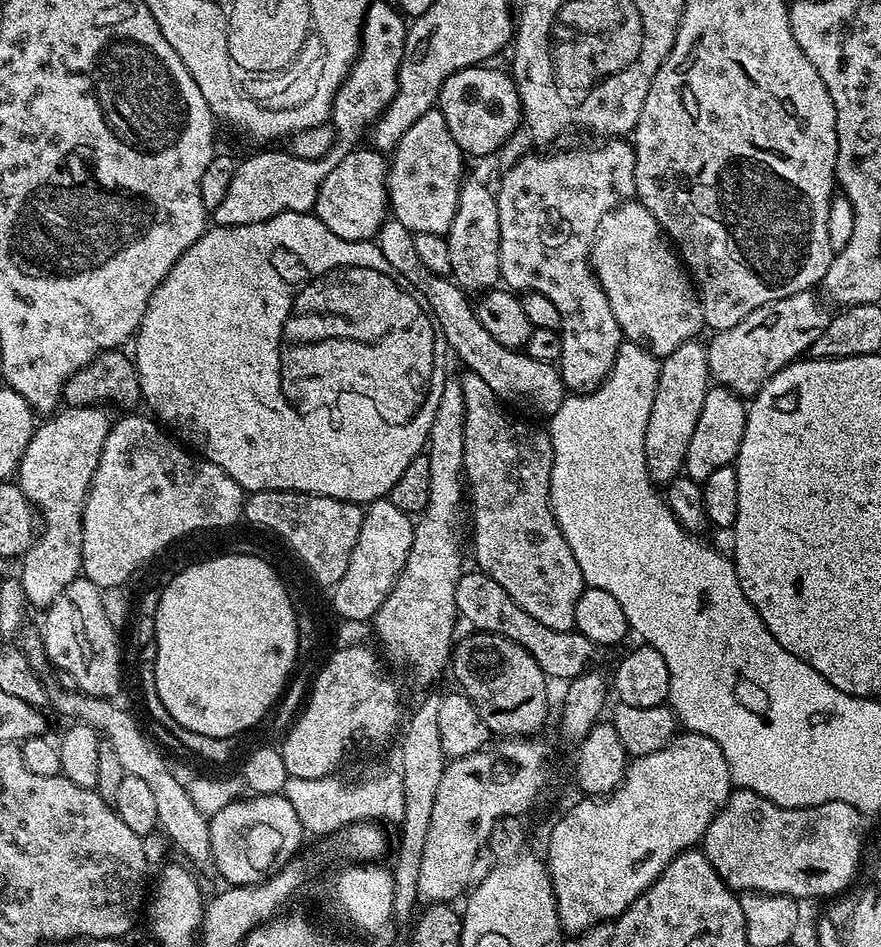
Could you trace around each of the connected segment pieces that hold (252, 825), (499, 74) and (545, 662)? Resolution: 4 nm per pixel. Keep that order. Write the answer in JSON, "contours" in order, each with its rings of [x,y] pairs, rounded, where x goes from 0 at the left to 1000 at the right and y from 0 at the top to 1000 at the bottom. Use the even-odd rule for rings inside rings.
{"contours":[[[[289,838],[283,839],[280,842],[283,845],[277,845],[278,843],[269,843],[263,845],[257,851],[252,851],[252,855],[240,859],[238,865],[236,867],[236,875],[238,876],[238,898],[241,899],[240,911],[245,912],[245,917],[250,920],[250,925],[260,935],[272,935],[272,933],[295,933],[303,929],[306,922],[310,919],[317,919],[328,907],[337,903],[342,899],[341,886],[347,883],[343,868],[339,867],[338,861],[334,857],[333,851],[321,838],[314,838],[311,841],[293,841]]],[[[540,69],[518,75],[498,95],[496,115],[506,127],[522,159],[532,166],[562,164],[594,128],[586,89],[575,75]]],[[[528,603],[523,607],[518,620],[518,644],[524,652],[526,658],[528,655],[529,658],[536,659],[531,661],[539,666],[570,669],[570,674],[579,674],[579,678],[588,678],[588,682],[593,682],[593,686],[597,686],[602,691],[602,695],[606,695],[606,699],[611,699],[611,703],[617,709],[619,714],[628,719],[650,718],[656,716],[656,712],[669,709],[675,702],[672,700],[677,697],[679,681],[670,678],[670,674],[665,674],[659,667],[653,665],[639,667],[638,665],[624,665],[624,661],[615,661],[615,657],[611,657],[611,653],[597,648],[597,644],[593,644],[593,640],[588,640],[588,636],[583,636],[583,631],[579,631],[579,627],[574,627],[574,623],[570,623],[570,619],[565,619],[565,615],[561,615],[561,610],[556,610],[547,603]]]]}

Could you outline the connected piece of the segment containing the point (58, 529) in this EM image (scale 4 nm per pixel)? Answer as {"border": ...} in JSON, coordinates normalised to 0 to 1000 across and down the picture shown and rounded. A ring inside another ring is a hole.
{"border":[[[118,429],[74,430],[56,438],[51,448],[50,445],[42,447],[41,457],[34,463],[34,471],[30,471],[30,479],[25,479],[20,510],[25,522],[30,522],[48,550],[41,570],[22,592],[20,611],[37,643],[52,644],[66,631],[66,627],[70,627],[70,623],[75,623],[75,619],[79,619],[79,615],[92,607],[93,543],[111,484],[116,484],[118,468],[129,447],[128,440],[123,440],[123,435],[124,432]]]}

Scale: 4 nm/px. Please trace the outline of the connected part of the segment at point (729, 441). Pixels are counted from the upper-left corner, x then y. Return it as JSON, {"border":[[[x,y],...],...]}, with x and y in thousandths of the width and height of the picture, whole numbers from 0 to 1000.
{"border":[[[821,408],[805,409],[801,424],[797,424],[797,437],[792,437],[792,450],[788,450],[788,458],[779,475],[775,502],[797,509],[806,505],[810,496],[820,496],[820,492],[831,490],[844,461],[848,440],[846,423],[834,414]]]}

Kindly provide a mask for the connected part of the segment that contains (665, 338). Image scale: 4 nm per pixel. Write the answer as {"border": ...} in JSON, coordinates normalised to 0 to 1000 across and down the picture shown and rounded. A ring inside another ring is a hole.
{"border":[[[709,211],[695,221],[692,234],[684,238],[677,257],[672,259],[670,278],[672,287],[692,319],[692,327],[697,327],[697,336],[701,336],[704,354],[712,362],[723,363],[739,376],[753,378],[770,370],[770,365],[781,359],[791,358],[790,350],[800,345],[795,314],[790,312],[789,303],[779,290],[771,269],[756,252],[754,242],[745,233],[742,226],[738,226],[738,222],[733,222],[733,218],[725,211]]]}

